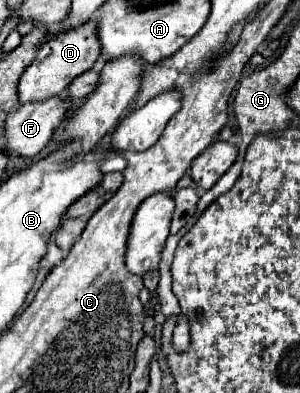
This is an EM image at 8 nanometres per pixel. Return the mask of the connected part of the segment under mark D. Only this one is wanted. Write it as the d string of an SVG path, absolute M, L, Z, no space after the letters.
M90 18L88 24L78 26L76 30L64 30L56 34L56 38L50 38L42 46L42 50L48 50L48 56L36 58L20 78L20 84L18 84L20 104L46 100L50 96L62 94L76 76L80 76L82 72L94 66L94 62L100 58L100 42L96 42L96 18Z

